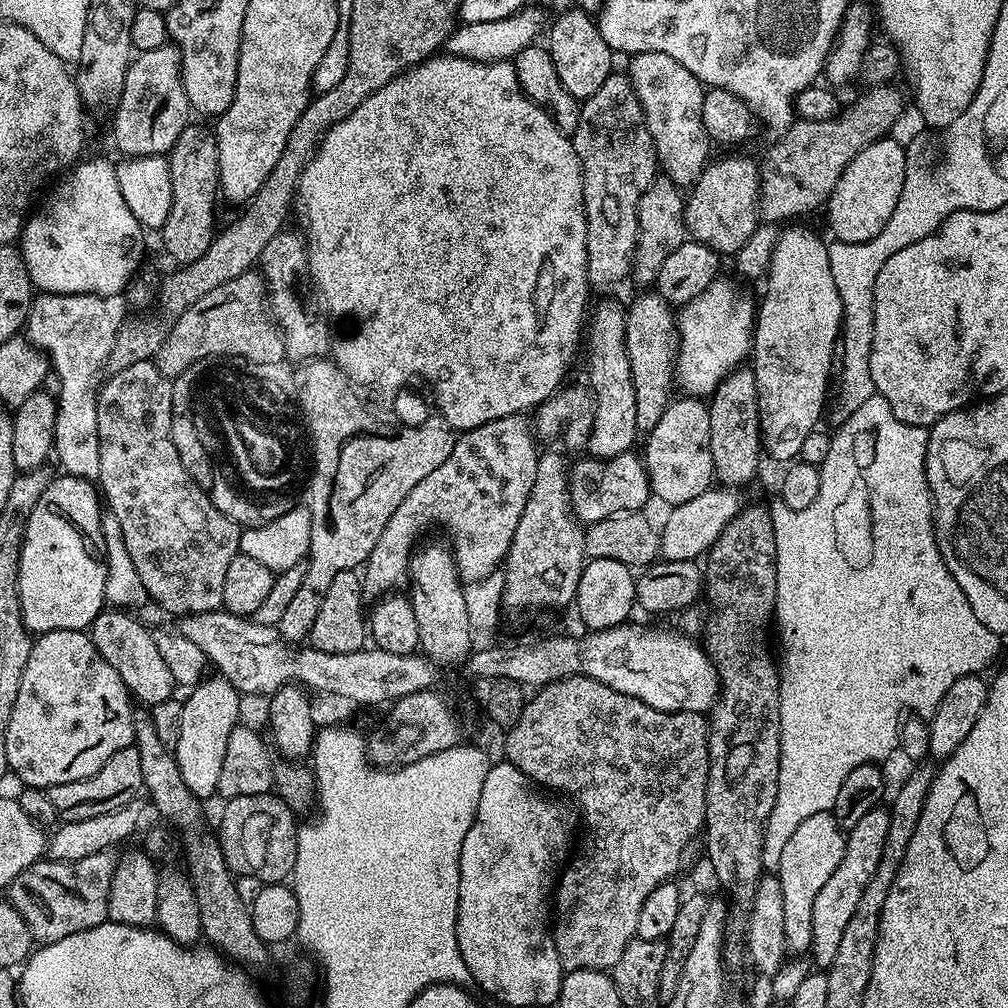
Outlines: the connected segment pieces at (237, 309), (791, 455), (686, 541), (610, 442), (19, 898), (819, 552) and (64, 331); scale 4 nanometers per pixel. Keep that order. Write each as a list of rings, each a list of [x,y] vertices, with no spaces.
[[[259,271],[244,272],[238,278],[230,278],[230,282],[222,282],[222,286],[214,286],[210,294],[198,298],[198,302],[194,302],[194,306],[174,322],[155,354],[154,363],[163,376],[175,378],[194,366],[194,362],[211,356],[239,358],[249,365],[268,366],[285,359],[283,335],[270,315],[266,285]]]
[[[788,226],[785,232],[781,231],[776,238],[776,245],[774,246],[774,250],[772,251],[772,261],[768,264],[768,270],[766,273],[766,281],[768,280],[768,285],[764,288],[764,301],[759,301],[757,310],[756,310],[756,326],[752,334],[752,351],[750,353],[750,367],[752,373],[754,374],[754,378],[756,379],[756,389],[758,390],[758,410],[760,411],[760,439],[762,441],[763,451],[766,453],[767,459],[768,456],[772,460],[784,460],[783,462],[792,462],[797,459],[800,455],[800,451],[802,450],[802,442],[805,438],[810,435],[810,433],[817,431],[818,425],[816,424],[820,420],[820,415],[824,412],[824,399],[828,396],[828,375],[832,372],[832,367],[834,367],[834,361],[832,359],[832,355],[834,354],[834,344],[837,339],[841,337],[842,334],[842,325],[844,323],[844,315],[842,314],[842,298],[838,298],[838,286],[834,286],[834,278],[830,274],[830,258],[828,257],[828,244],[825,241],[820,241],[818,237],[815,236],[814,233],[810,232],[806,228],[792,228],[796,226]]]
[[[713,486],[708,491],[698,494],[698,498],[690,498],[690,502],[682,502],[671,509],[672,512],[664,520],[664,528],[659,529],[660,534],[660,556],[665,560],[696,560],[703,557],[709,548],[722,534],[722,530],[730,521],[740,513],[742,501],[735,487]]]
[[[604,300],[596,309],[590,312],[590,319],[586,324],[586,348],[588,344],[588,380],[586,387],[592,393],[594,404],[594,422],[588,435],[588,447],[586,449],[589,457],[606,461],[623,452],[633,451],[632,443],[638,439],[636,431],[636,417],[638,406],[634,398],[634,378],[630,374],[630,360],[626,354],[626,322],[624,314],[625,305],[616,300]]]
[[[111,851],[89,854],[78,862],[62,862],[41,858],[31,864],[6,889],[6,898],[26,918],[26,926],[30,928],[33,941],[41,945],[58,942],[62,938],[70,938],[70,934],[78,934],[82,930],[90,930],[94,926],[108,920],[108,899],[110,898],[110,878],[114,878],[117,857]]]
[[[874,395],[866,398],[866,402],[862,402],[862,406],[858,406],[858,410],[854,410],[839,425],[837,432],[831,433],[832,441],[830,442],[830,454],[826,454],[826,462],[818,465],[820,470],[820,481],[818,482],[818,498],[814,498],[814,502],[810,502],[810,506],[806,506],[806,510],[790,510],[790,506],[779,502],[771,505],[772,525],[774,526],[774,542],[776,543],[776,611],[774,613],[775,623],[780,623],[780,642],[784,646],[784,664],[779,665],[780,669],[780,765],[778,766],[778,798],[774,798],[774,810],[770,810],[770,818],[764,827],[764,837],[762,838],[762,862],[765,869],[776,870],[781,861],[782,850],[785,849],[786,842],[793,837],[794,830],[802,825],[806,818],[813,817],[819,812],[831,812],[834,806],[834,798],[838,798],[838,790],[842,787],[842,782],[846,782],[846,774],[850,774],[850,770],[854,770],[854,766],[862,766],[863,764],[875,764],[884,762],[884,759],[897,751],[900,743],[900,727],[902,717],[905,714],[912,713],[917,717],[930,718],[936,713],[936,708],[942,702],[942,698],[946,698],[946,690],[950,690],[950,686],[954,686],[954,682],[958,682],[958,678],[963,676],[971,676],[973,674],[983,673],[984,667],[995,658],[1000,652],[1001,637],[993,634],[990,630],[986,630],[986,626],[982,626],[982,622],[978,622],[974,610],[970,610],[970,602],[966,602],[966,594],[962,590],[962,586],[958,586],[958,582],[954,582],[954,578],[950,574],[950,570],[946,566],[946,562],[942,558],[942,554],[938,550],[938,542],[936,541],[936,522],[934,519],[934,505],[932,503],[932,491],[928,489],[926,482],[926,446],[928,445],[928,428],[919,428],[918,426],[910,426],[906,422],[902,422],[898,418],[894,418],[894,410],[890,410],[890,402],[886,402],[886,398]]]
[[[40,292],[35,297],[28,311],[26,339],[33,348],[47,356],[54,376],[60,379],[60,392],[56,405],[56,439],[54,441],[54,460],[61,464],[63,471],[69,476],[77,476],[91,482],[100,479],[100,443],[98,442],[98,414],[96,413],[96,397],[98,380],[96,375],[106,368],[106,361],[116,337],[118,320],[112,317],[108,309],[109,301],[94,294],[54,294]]]

